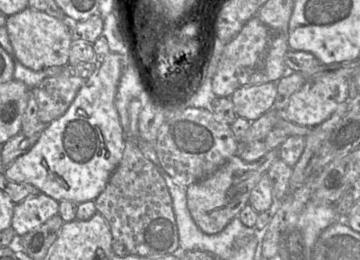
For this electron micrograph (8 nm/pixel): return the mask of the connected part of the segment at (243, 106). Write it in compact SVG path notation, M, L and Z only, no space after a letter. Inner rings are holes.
M266 82L240 87L230 99L236 115L253 122L273 108L276 95L276 83Z

